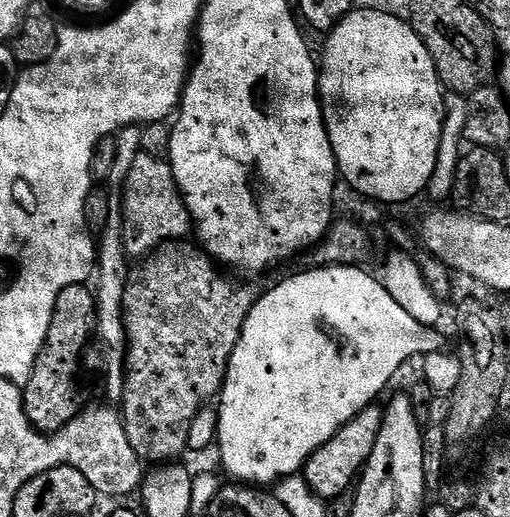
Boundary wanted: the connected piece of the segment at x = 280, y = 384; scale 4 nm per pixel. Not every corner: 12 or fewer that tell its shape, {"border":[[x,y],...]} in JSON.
{"border":[[377,275],[259,295],[216,404],[246,486],[307,458],[418,350]]}

